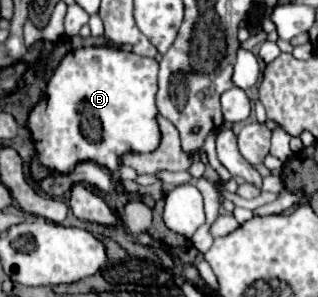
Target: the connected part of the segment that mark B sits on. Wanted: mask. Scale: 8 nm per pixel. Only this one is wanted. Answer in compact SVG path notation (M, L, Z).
M109 46L79 48L69 52L47 82L41 102L29 114L29 130L41 164L67 174L75 164L89 160L115 172L121 166L123 152L153 152L159 144L159 130L155 122L157 72L157 60Z

